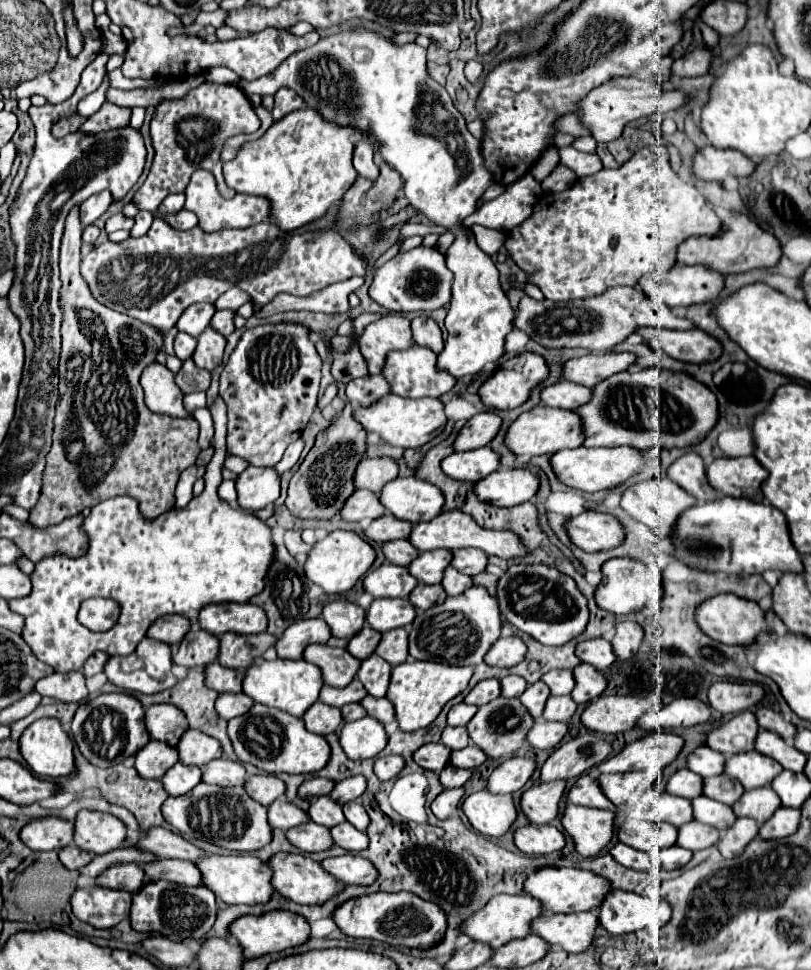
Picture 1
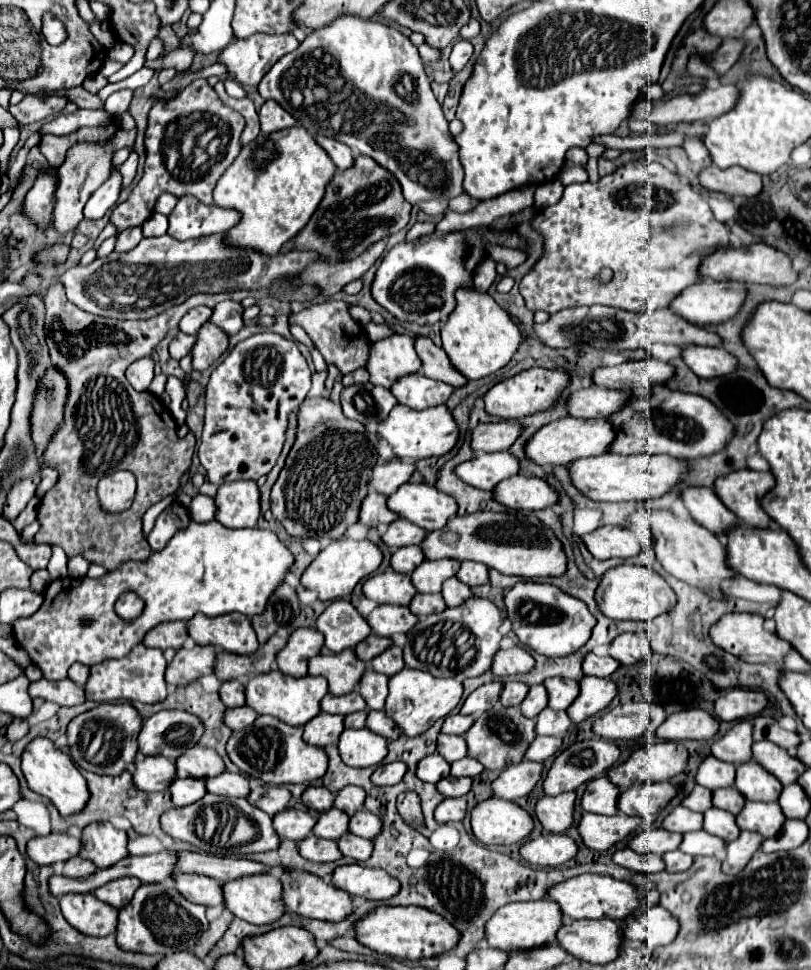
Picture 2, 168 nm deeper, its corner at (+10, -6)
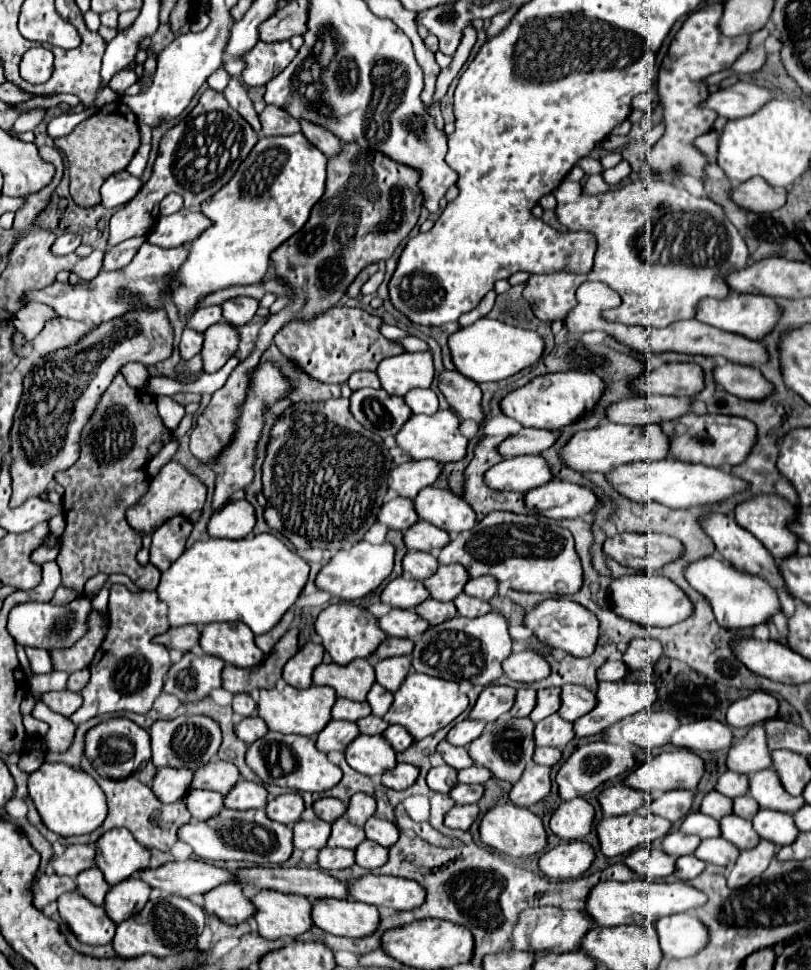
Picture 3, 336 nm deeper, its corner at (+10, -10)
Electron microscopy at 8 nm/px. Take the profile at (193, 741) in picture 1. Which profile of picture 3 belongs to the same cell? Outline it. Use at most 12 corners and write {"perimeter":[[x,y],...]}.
{"perimeter":[[207,762],[191,788],[229,792],[239,780],[231,762]]}

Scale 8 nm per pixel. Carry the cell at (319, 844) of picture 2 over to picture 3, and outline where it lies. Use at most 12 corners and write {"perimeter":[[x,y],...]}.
{"perimeter":[[321,848],[321,870],[341,870],[355,864],[353,850]]}

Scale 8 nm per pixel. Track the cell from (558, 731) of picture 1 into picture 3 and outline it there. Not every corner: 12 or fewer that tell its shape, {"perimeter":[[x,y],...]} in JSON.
{"perimeter":[[535,748],[533,760],[553,766],[561,758],[559,748]]}

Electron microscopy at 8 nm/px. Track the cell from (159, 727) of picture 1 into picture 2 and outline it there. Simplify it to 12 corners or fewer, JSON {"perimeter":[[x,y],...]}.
{"perimeter":[[183,710],[143,722],[139,750],[177,760],[203,722]]}

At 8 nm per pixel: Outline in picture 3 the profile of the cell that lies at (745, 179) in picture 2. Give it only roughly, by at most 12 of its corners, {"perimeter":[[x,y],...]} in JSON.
{"perimeter":[[759,176],[731,188],[743,210],[771,212],[785,194]]}

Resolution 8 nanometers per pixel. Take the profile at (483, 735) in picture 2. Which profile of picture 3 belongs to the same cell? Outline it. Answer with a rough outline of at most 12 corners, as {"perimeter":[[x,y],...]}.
{"perimeter":[[503,714],[467,746],[499,780],[519,780],[535,750],[529,718]]}

